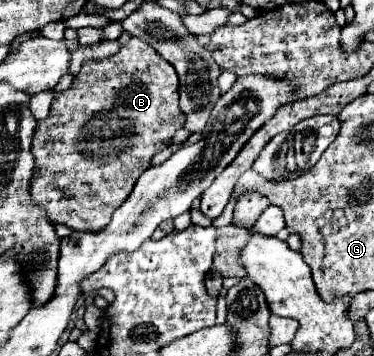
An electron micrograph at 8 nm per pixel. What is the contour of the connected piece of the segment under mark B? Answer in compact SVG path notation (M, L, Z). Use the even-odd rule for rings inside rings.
M131 37L127 45L123 45L115 55L107 57L107 59L101 59L101 61L89 60L79 71L79 75L75 75L71 87L67 91L61 91L55 95L55 101L51 105L51 111L49 111L49 117L43 119L43 121L37 121L37 129L35 129L35 135L33 135L33 145L31 145L31 153L35 157L35 171L33 171L33 179L31 179L31 201L33 205L37 207L43 207L49 221L55 223L55 225L67 225L75 231L99 231L101 227L105 227L109 221L111 221L111 215L115 211L115 207L119 207L119 203L123 203L123 199L127 199L127 195L131 193L131 187L135 187L139 175L149 167L149 161L151 157L165 149L169 143L171 143L171 137L175 135L175 131L183 125L183 113L181 113L181 121L179 121L179 79L177 79L177 71L173 69L171 63L167 63L149 43L145 43L143 39L139 37ZM89 125L105 125L103 129L111 129L113 131L113 155L85 155L81 145L83 145L83 129L87 129Z

